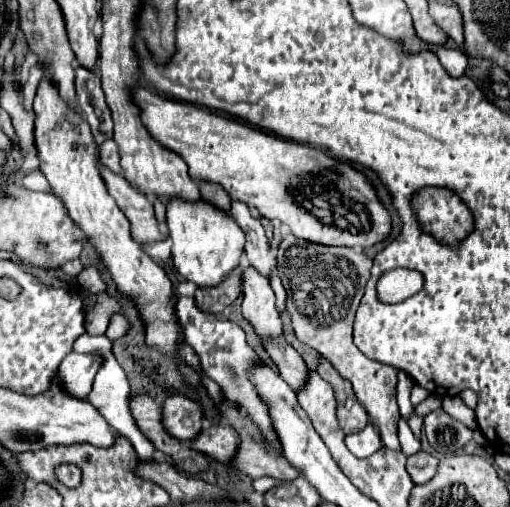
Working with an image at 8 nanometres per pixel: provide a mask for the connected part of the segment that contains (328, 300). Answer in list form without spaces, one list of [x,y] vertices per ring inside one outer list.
[[[289,235],[279,243],[279,253],[277,253],[277,275],[283,281],[283,287],[287,291],[287,313],[293,323],[293,331],[301,343],[307,343],[315,351],[319,351],[329,363],[337,369],[337,373],[351,381],[353,391],[357,399],[363,403],[367,409],[369,421],[379,429],[383,445],[389,449],[399,449],[397,441],[397,421],[399,421],[399,407],[395,399],[395,385],[397,385],[397,369],[379,361],[373,361],[365,357],[353,343],[353,317],[359,307],[359,301],[365,293],[365,283],[369,279],[371,271],[371,259],[361,251],[361,249],[349,249],[349,247],[331,247],[331,257],[327,257],[327,247],[325,247],[325,261],[317,261],[317,257],[323,253],[323,247],[317,245],[317,251],[295,251],[295,247],[309,247],[315,243],[309,241],[299,241],[297,237]]]

